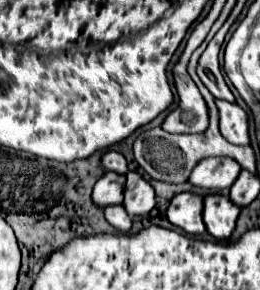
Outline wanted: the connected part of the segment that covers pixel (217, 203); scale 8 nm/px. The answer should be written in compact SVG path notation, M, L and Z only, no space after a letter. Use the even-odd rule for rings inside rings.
M209 194L205 196L203 220L207 230L217 240L227 240L237 224L241 208L229 200L227 194Z

